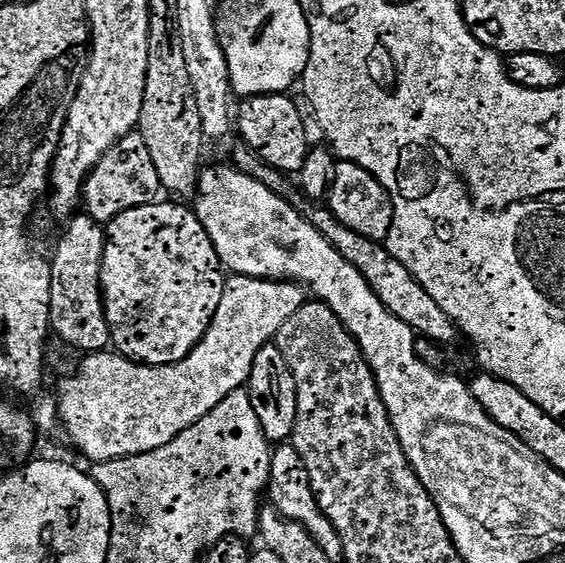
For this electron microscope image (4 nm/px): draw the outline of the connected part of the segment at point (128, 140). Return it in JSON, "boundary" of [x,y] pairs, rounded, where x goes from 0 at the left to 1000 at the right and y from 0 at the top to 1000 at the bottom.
{"boundary":[[[228,236],[165,295],[150,314],[145,368],[152,380],[179,400],[223,378],[239,368],[278,359],[285,345],[283,316],[273,300],[273,286],[265,279],[265,265],[258,265],[258,250],[246,236]]]}

